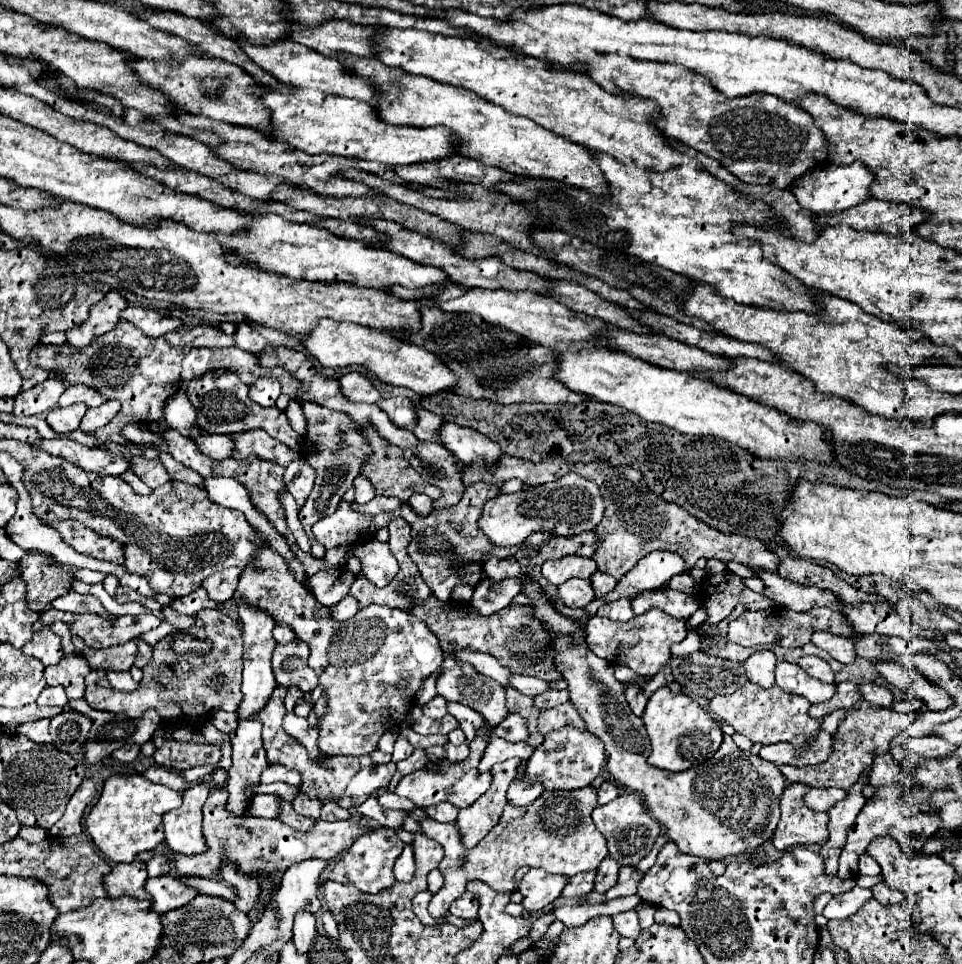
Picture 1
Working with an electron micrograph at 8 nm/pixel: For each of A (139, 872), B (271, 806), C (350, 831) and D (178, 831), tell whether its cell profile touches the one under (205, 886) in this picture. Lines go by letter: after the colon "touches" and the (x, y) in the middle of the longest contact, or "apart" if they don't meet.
A: apart
B: apart
C: touches (201, 877)
D: apart

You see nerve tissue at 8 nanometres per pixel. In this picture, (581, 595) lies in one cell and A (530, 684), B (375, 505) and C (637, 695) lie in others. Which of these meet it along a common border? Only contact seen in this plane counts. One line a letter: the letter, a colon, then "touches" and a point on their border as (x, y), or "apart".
A: apart
B: apart
C: apart

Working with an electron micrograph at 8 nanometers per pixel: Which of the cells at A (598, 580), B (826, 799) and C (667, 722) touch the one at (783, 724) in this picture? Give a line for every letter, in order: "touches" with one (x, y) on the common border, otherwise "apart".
A: apart
B: apart
C: touches (710, 713)

